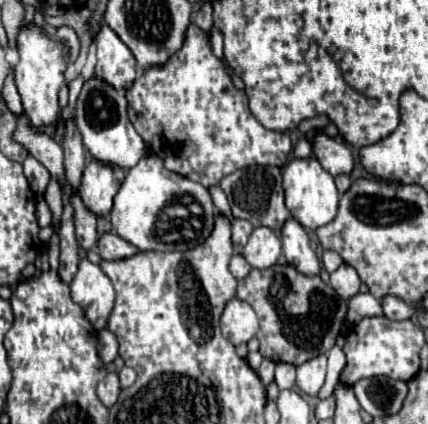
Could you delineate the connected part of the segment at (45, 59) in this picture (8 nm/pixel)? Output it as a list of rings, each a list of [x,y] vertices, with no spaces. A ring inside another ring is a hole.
[[[25,25],[19,33],[19,45],[17,45],[21,61],[15,65],[15,85],[21,95],[25,115],[31,119],[35,127],[55,127],[61,117],[59,107],[59,89],[65,85],[65,49],[59,41],[53,41],[47,37],[37,25]]]

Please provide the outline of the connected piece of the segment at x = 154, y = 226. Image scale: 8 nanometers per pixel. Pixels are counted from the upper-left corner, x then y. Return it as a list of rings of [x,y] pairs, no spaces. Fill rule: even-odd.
[[[147,155],[127,171],[113,201],[111,223],[115,233],[139,251],[189,251],[211,235],[215,207],[209,191],[201,183],[167,171],[159,157]]]

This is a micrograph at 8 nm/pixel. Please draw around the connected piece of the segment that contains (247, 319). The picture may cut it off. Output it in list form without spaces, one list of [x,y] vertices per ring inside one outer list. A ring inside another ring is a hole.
[[[233,297],[223,309],[221,331],[233,345],[247,343],[259,331],[259,317],[247,301]]]

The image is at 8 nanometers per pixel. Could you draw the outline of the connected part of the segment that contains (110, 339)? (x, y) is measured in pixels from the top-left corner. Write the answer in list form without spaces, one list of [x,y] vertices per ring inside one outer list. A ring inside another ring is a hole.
[[[107,329],[99,331],[99,357],[103,363],[111,363],[117,357],[117,339]]]

